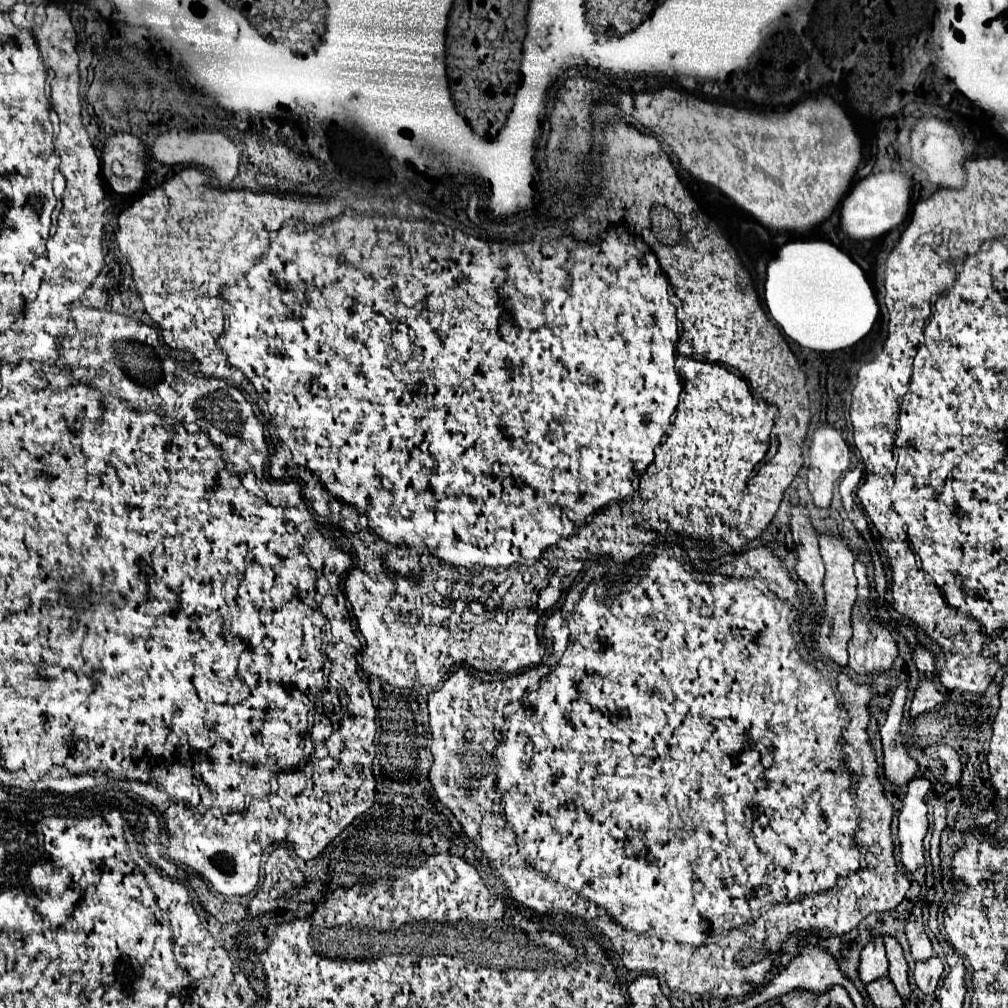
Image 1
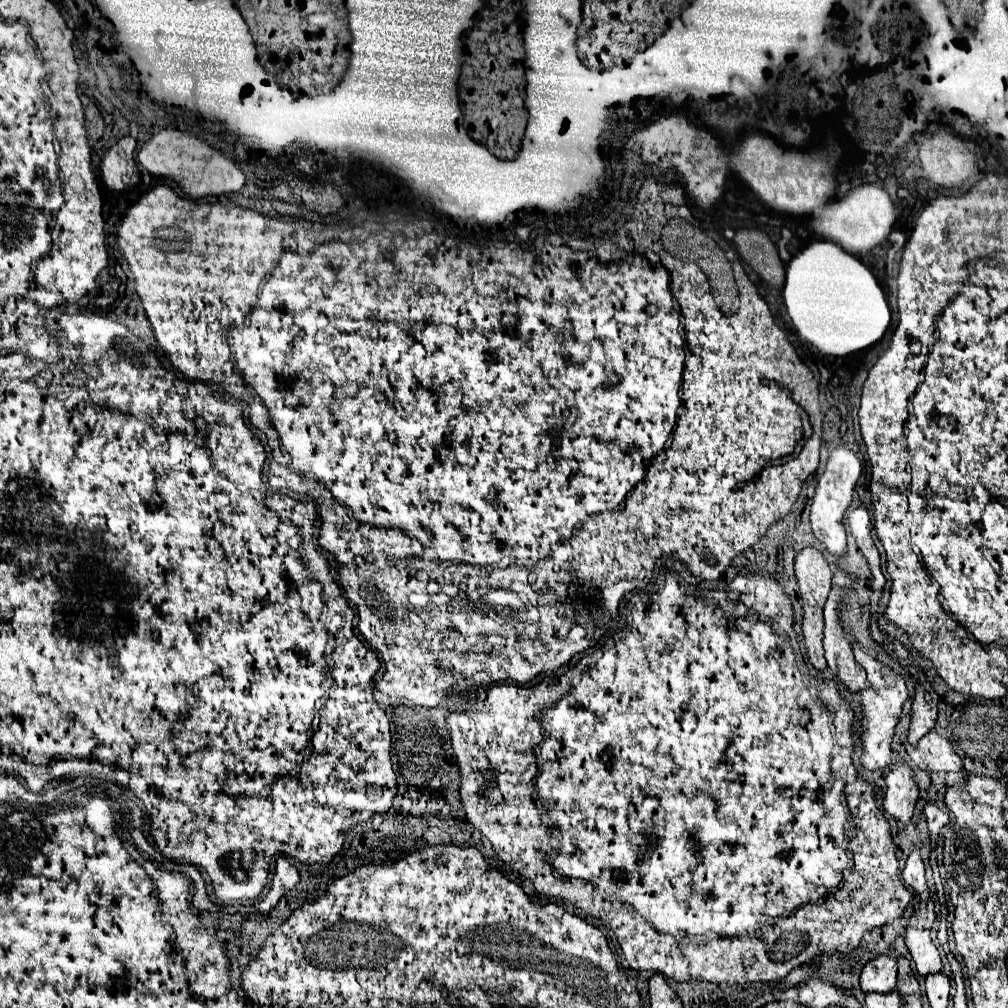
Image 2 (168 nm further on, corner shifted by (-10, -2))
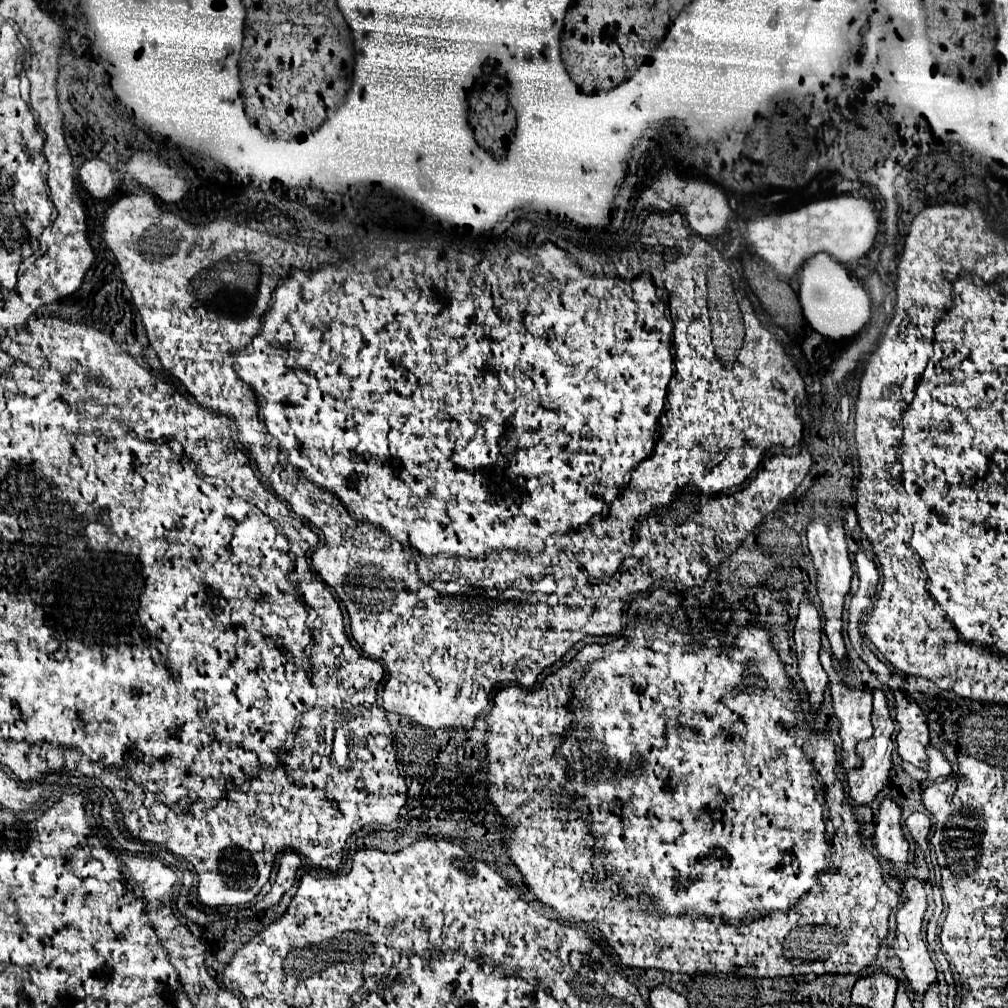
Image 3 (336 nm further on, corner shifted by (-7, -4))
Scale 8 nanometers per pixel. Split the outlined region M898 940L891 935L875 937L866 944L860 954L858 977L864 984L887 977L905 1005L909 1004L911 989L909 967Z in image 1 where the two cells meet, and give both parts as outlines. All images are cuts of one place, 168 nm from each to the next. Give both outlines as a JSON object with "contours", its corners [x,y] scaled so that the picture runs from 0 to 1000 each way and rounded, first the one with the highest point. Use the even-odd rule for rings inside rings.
{"contours":[[[[884,928],[876,929],[878,944],[882,954],[880,970],[887,976],[888,982],[898,997],[902,996],[904,981],[902,975],[902,959],[896,946],[896,940],[891,933]]],[[[868,930],[859,937],[853,946],[851,957],[851,969],[857,976],[863,976],[867,972],[880,969],[882,954],[878,944],[876,930]]]]}

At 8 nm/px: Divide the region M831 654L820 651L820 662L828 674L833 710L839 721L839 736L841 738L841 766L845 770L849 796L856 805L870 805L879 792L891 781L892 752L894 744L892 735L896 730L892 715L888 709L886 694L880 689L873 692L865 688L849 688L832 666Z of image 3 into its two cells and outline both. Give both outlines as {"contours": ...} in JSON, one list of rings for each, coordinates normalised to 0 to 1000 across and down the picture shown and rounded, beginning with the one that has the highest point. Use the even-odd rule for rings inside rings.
{"contours":[[[[813,646],[813,657],[818,664],[818,668],[821,669],[822,679],[821,683],[824,684],[824,690],[826,694],[826,704],[828,704],[828,710],[830,710],[832,715],[832,730],[834,732],[834,760],[839,767],[844,764],[855,760],[854,752],[849,745],[850,738],[861,732],[864,732],[866,728],[866,720],[864,716],[865,708],[865,687],[858,683],[842,683],[840,682],[833,673],[833,670],[825,661],[824,649]]],[[[868,684],[865,687],[865,708],[864,716],[866,720],[866,728],[864,732],[853,735],[849,740],[850,748],[854,752],[855,760],[844,764],[839,768],[840,778],[842,782],[842,790],[845,792],[849,799],[860,800],[863,799],[872,786],[880,780],[884,775],[885,769],[885,746],[887,738],[885,736],[885,729],[889,724],[887,716],[885,714],[885,709],[883,709],[883,704],[881,703],[881,694],[879,693],[879,688],[873,684]]]]}

